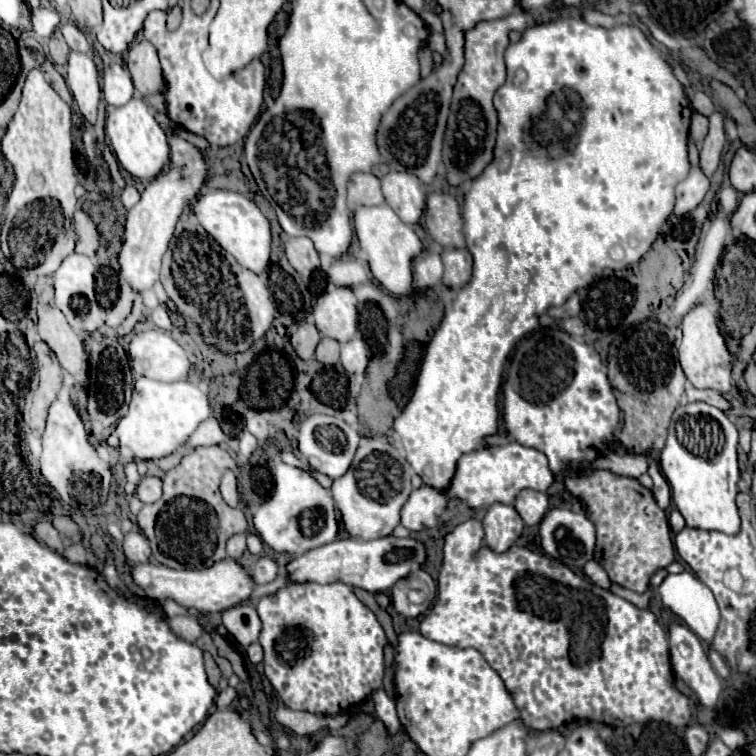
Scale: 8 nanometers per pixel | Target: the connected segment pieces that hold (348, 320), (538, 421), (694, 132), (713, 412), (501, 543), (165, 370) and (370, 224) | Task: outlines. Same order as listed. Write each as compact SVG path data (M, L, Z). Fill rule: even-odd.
M342 286L324 292L312 308L312 318L314 318L314 324L322 336L334 338L340 344L348 342L358 330L358 302L356 302L354 292L350 288L342 288Z
M558 326L540 328L518 344L508 368L508 378L504 382L504 424L508 434L512 434L522 446L544 452L554 472L564 468L578 470L582 464L594 462L612 438L618 422L620 410L616 406L614 392L608 384L600 354L592 346L576 340Z
M694 114L692 116L692 126L690 126L690 136L694 138L696 144L700 144L704 140L704 136L708 134L708 118L702 114Z
M692 402L692 404L680 406L676 414L678 416L692 414L692 416L714 418L724 432L724 440L720 442L720 452L714 458L694 456L690 450L684 448L684 444L678 442L674 422L670 424L666 446L660 452L660 468L662 468L662 474L666 476L668 484L672 486L672 500L674 500L676 508L680 510L680 514L684 516L688 526L702 528L702 530L720 530L724 534L736 534L740 530L740 516L738 516L738 508L736 508L736 494L738 494L736 482L740 478L740 470L736 468L738 428L734 428L730 418L722 410L718 410L706 402Z
M492 504L482 520L484 524L484 542L494 550L494 552L504 552L508 550L524 530L524 520L516 512L514 506L508 504Z
M164 330L136 332L130 340L130 366L140 376L174 382L186 380L190 360L182 346Z
M382 204L382 206L360 206L354 212L354 230L360 240L362 250L368 254L368 264L374 274L374 278L392 294L402 296L412 290L412 270L410 262L414 256L420 254L422 242L414 234L414 230L404 224L396 212Z

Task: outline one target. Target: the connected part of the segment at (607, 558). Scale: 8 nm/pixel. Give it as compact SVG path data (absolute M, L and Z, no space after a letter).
M592 470L590 474L570 474L566 488L588 506L588 518L596 526L596 560L608 572L614 584L634 592L646 592L656 570L674 562L674 546L664 510L658 508L650 490L636 478L620 476L610 470Z

